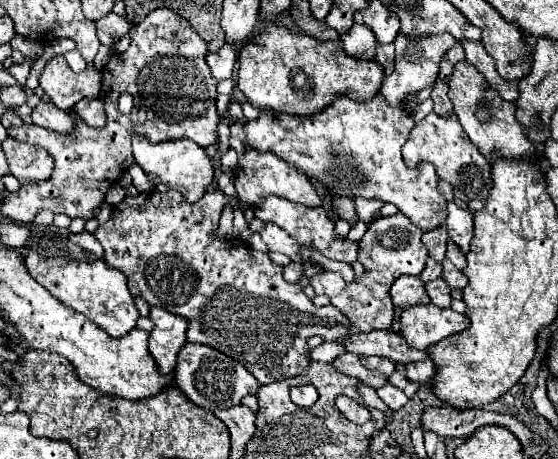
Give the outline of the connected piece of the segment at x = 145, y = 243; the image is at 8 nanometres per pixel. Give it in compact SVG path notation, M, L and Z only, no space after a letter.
M168 190L166 194L142 192L136 196L126 196L120 204L112 208L110 220L100 224L94 238L104 248L104 258L110 268L122 270L128 278L130 294L136 296L136 286L140 296L150 306L166 308L172 314L186 316L188 320L188 342L208 344L226 356L238 360L260 384L270 384L280 378L292 378L300 374L300 356L308 354L306 338L322 334L328 342L342 342L348 352L354 354L376 354L388 356L392 362L418 362L428 356L426 350L410 348L404 336L390 330L372 330L364 334L350 334L348 320L334 306L316 308L310 298L302 292L302 286L290 284L282 278L282 266L274 264L266 252L238 244L236 238L214 236L222 214L222 206L239 206L239 200L224 196L222 192L206 192L202 200L188 204L182 194Z

